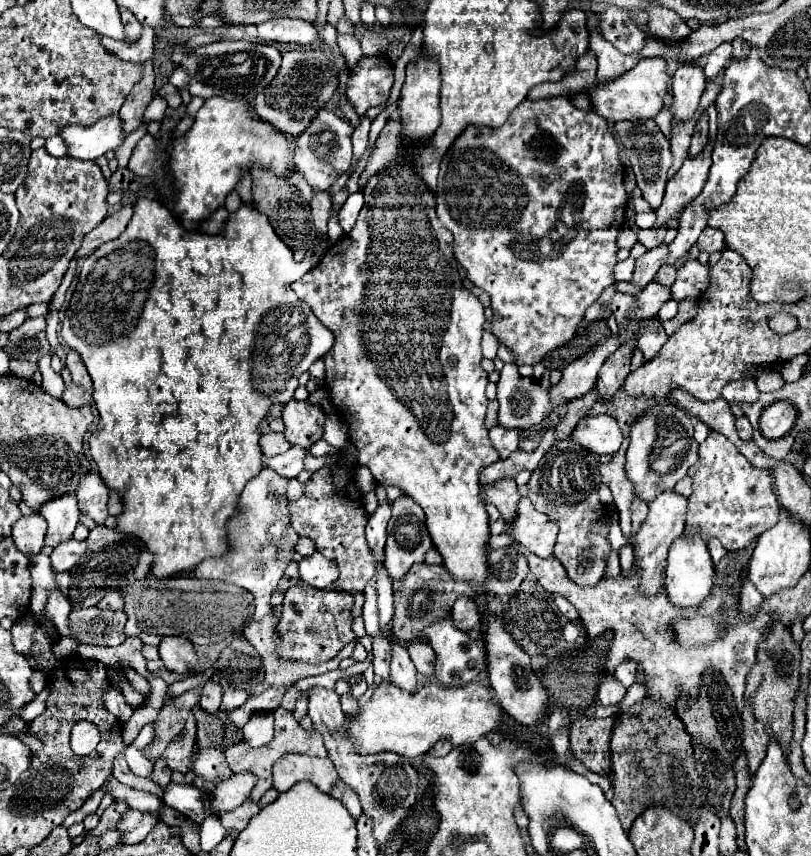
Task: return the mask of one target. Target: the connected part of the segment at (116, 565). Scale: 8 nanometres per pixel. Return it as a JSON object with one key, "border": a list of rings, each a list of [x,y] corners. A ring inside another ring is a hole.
{"border":[[[95,526],[87,536],[87,544],[87,554],[81,556],[79,564],[71,570],[73,582],[69,586],[69,594],[73,594],[73,598],[79,598],[83,606],[95,606],[107,590],[119,588],[119,582],[141,580],[151,572],[153,554],[147,550],[145,542],[139,536],[121,534],[119,530],[107,526]]]}

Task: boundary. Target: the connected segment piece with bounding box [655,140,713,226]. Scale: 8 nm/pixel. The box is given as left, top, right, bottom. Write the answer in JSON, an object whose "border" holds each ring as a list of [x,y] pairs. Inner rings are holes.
{"border":[[[707,140],[705,148],[695,156],[689,156],[679,172],[667,182],[663,204],[657,208],[657,222],[655,226],[665,226],[669,218],[679,216],[679,212],[685,208],[689,200],[701,194],[705,180],[709,178],[709,166],[711,166],[711,152],[713,142]]]}

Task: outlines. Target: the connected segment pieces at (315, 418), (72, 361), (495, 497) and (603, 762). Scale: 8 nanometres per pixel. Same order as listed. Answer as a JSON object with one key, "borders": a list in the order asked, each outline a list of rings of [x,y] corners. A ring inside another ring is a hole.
{"borders":[[[[289,400],[287,404],[283,404],[283,434],[293,446],[309,450],[311,444],[323,436],[323,420],[325,412],[309,402]]],[[[69,350],[67,360],[65,360],[65,366],[69,368],[69,372],[71,372],[71,376],[73,376],[73,382],[75,382],[77,386],[81,386],[85,392],[91,392],[91,390],[93,390],[93,386],[91,386],[91,376],[89,376],[89,372],[87,372],[87,368],[85,368],[85,364],[83,364],[83,360],[81,360],[81,356],[79,356],[77,352]]],[[[503,478],[493,484],[481,486],[481,500],[485,504],[495,504],[503,514],[503,518],[509,518],[515,514],[519,498],[521,496],[517,492],[517,484],[513,478]]],[[[581,716],[571,724],[571,752],[577,760],[583,762],[595,774],[611,778],[611,752],[609,740],[611,730],[615,726],[615,716],[597,718],[597,716]]]]}

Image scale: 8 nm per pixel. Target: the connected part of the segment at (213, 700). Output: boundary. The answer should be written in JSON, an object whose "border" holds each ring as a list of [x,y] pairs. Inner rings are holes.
{"border":[[[209,680],[209,682],[203,684],[199,706],[203,710],[207,710],[207,712],[217,712],[219,704],[221,704],[221,698],[223,698],[223,690],[221,690],[219,682],[217,680]]]}

